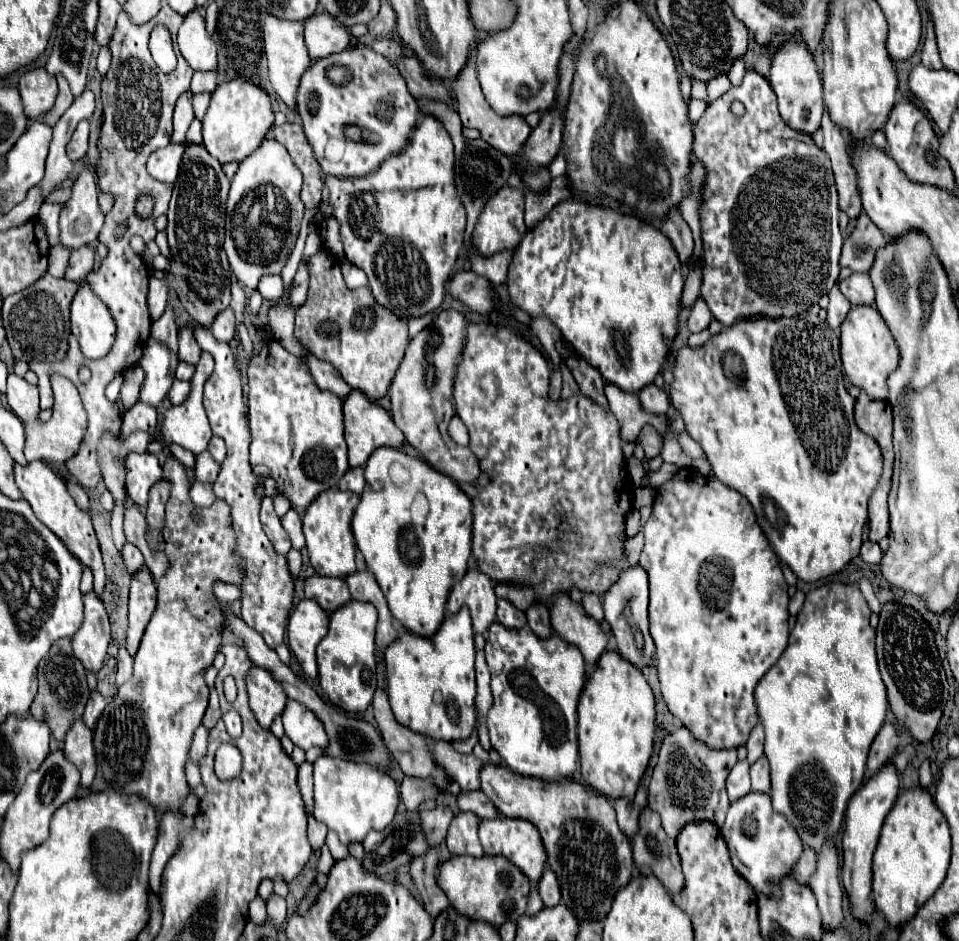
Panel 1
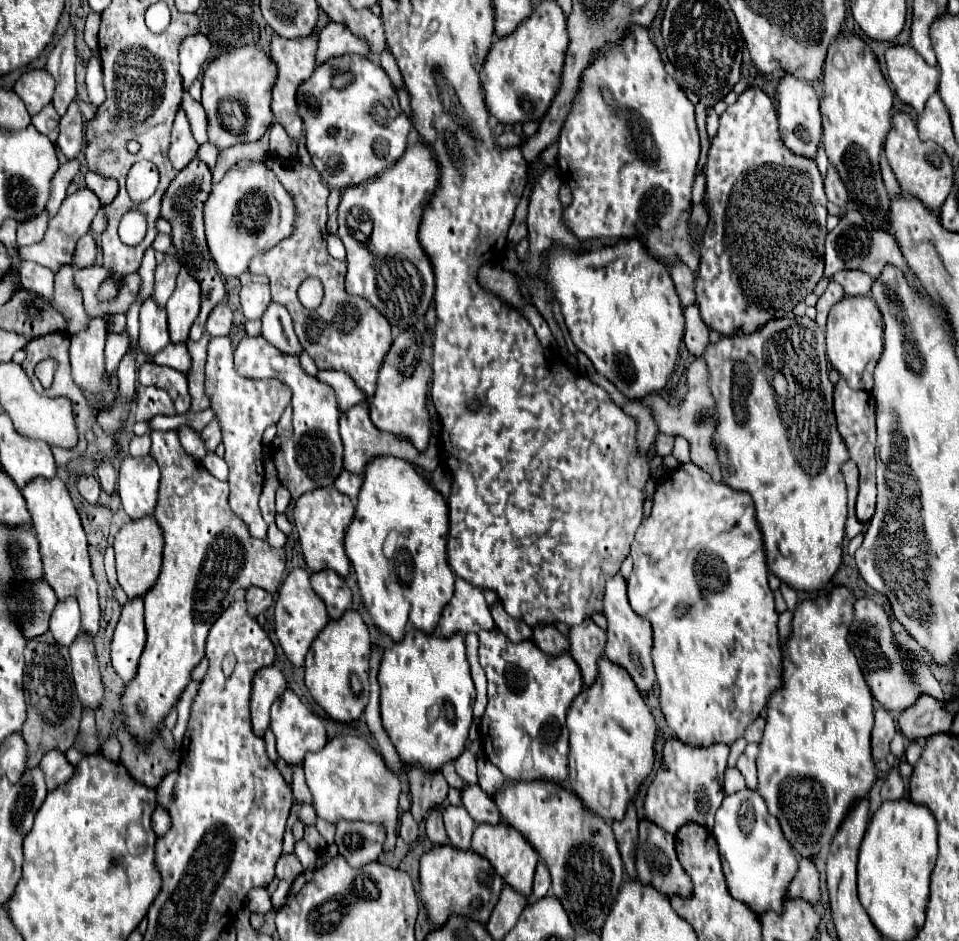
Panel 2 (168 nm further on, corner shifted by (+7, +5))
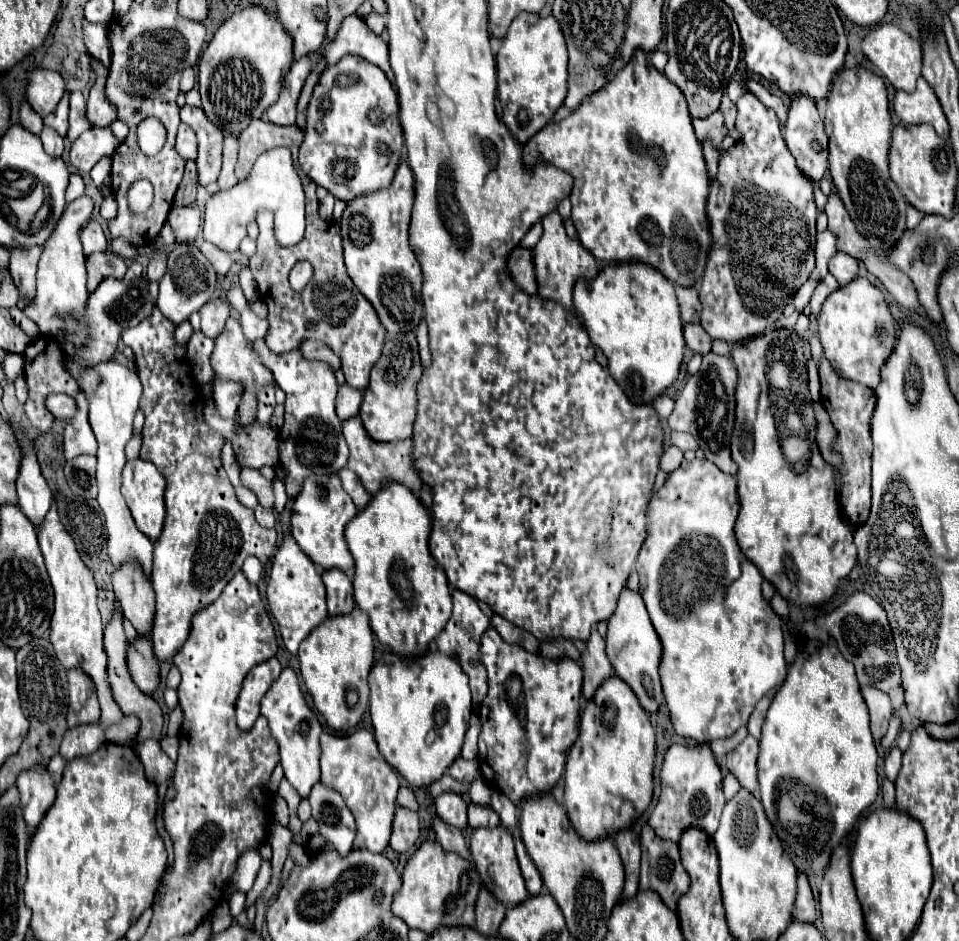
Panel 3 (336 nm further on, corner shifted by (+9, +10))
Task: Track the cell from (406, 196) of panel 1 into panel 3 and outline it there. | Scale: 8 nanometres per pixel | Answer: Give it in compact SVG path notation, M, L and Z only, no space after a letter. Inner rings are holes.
M401 161L389 187L347 201L347 209L343 211L343 217L339 221L347 273L353 279L353 283L357 285L357 289L375 307L375 311L389 335L397 335L401 331L415 331L417 323L423 317L421 265L409 247L409 221L411 221L411 213L413 213L413 203L415 203L415 177L411 173L409 163Z

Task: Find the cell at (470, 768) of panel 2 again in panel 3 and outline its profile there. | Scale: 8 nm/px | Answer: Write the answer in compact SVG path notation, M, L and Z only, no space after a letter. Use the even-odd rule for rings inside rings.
M457 757L453 765L449 767L449 775L457 781L475 781L481 777L479 763L477 761L467 761L463 757Z

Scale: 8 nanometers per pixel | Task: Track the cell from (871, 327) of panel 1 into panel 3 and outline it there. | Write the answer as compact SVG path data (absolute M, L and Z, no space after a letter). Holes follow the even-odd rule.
M857 277L827 297L817 321L825 357L835 373L873 389L879 383L879 369L889 357L897 337L897 321L891 317L883 293L867 279Z

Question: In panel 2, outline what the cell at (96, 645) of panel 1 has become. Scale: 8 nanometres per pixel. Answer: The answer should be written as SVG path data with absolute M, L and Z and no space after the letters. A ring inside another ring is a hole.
M81 634L75 638L69 650L71 650L73 680L77 696L81 698L81 706L97 710L103 700L103 680L99 674L99 662L95 656L93 640Z

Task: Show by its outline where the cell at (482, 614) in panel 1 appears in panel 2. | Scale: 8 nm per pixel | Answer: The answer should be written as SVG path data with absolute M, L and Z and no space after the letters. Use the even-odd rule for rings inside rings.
M463 578L455 580L455 594L449 606L443 610L439 632L443 638L451 634L471 634L479 630L495 628L489 606L485 604L483 590L471 586Z

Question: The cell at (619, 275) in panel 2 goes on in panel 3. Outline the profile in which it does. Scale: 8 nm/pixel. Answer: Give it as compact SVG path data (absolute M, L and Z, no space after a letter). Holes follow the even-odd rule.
M613 263L603 267L593 279L579 279L573 289L573 311L583 323L591 343L607 357L607 369L635 405L651 403L679 375L683 361L683 321L675 297L675 287L657 269L643 263Z

